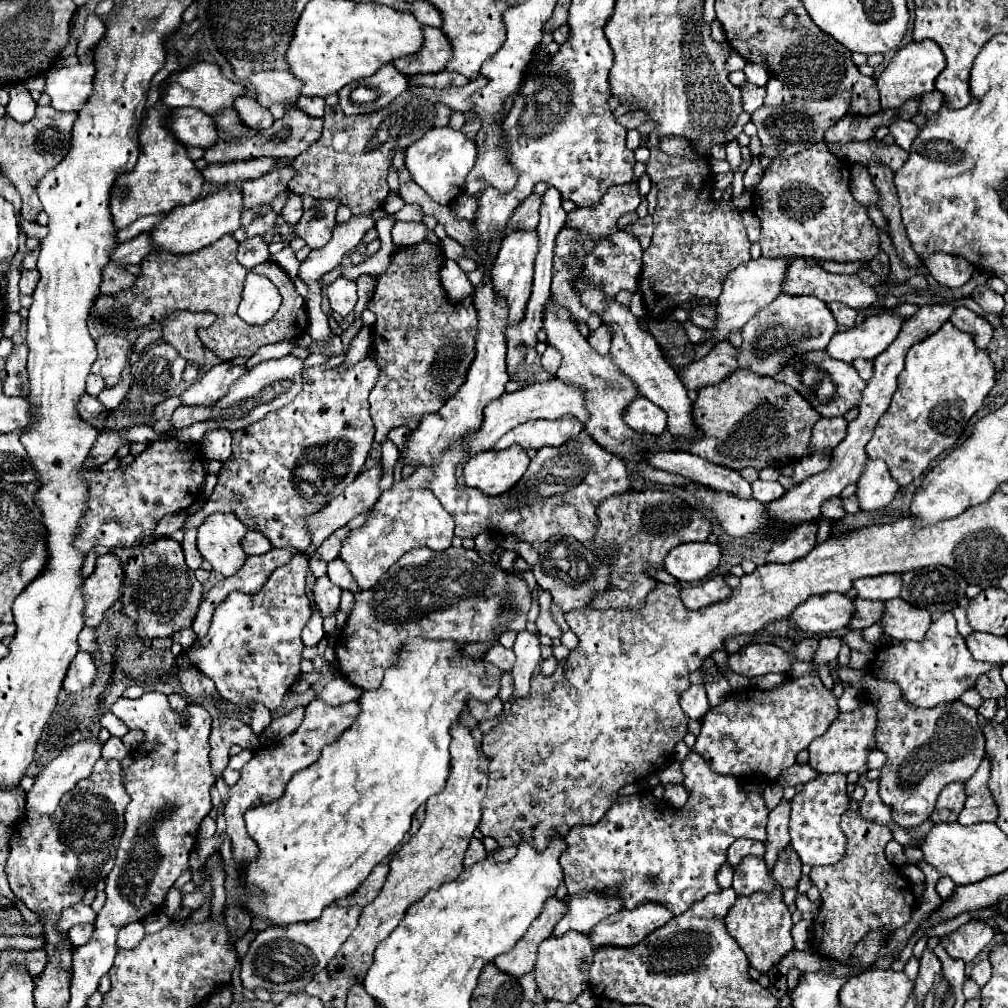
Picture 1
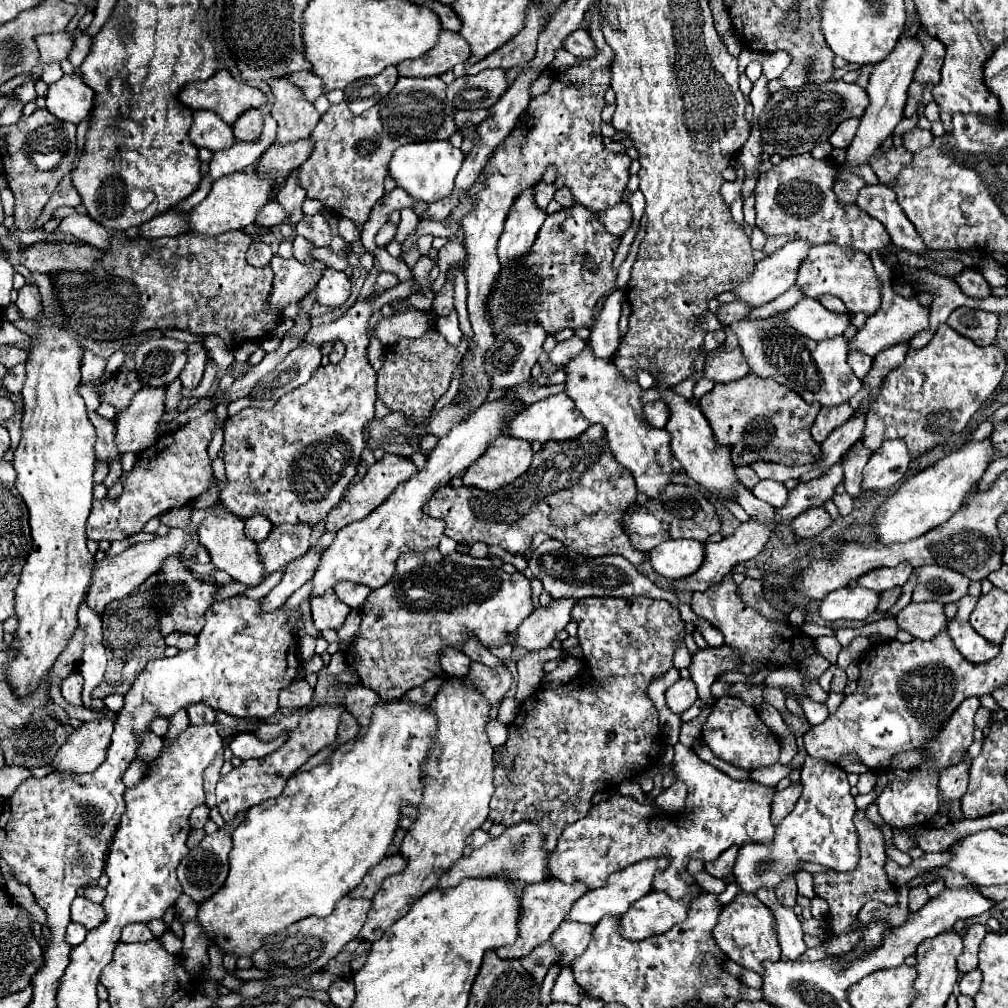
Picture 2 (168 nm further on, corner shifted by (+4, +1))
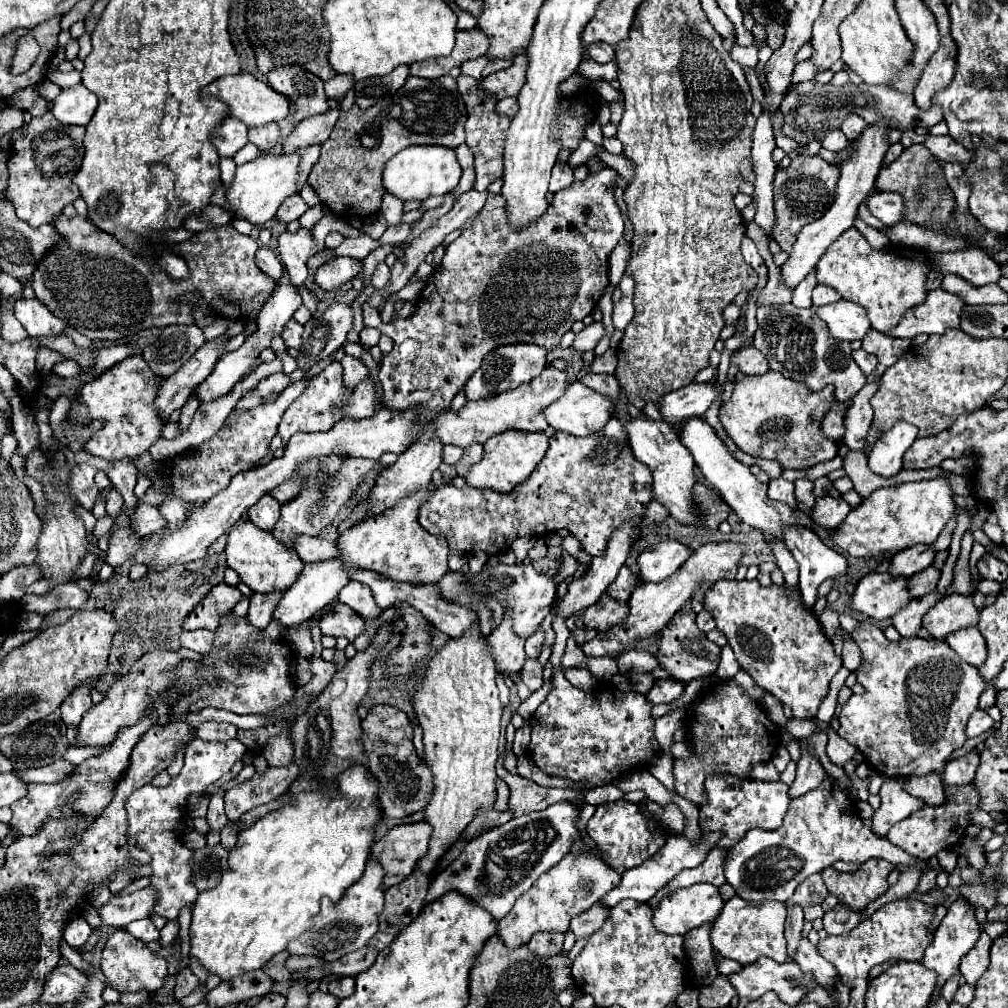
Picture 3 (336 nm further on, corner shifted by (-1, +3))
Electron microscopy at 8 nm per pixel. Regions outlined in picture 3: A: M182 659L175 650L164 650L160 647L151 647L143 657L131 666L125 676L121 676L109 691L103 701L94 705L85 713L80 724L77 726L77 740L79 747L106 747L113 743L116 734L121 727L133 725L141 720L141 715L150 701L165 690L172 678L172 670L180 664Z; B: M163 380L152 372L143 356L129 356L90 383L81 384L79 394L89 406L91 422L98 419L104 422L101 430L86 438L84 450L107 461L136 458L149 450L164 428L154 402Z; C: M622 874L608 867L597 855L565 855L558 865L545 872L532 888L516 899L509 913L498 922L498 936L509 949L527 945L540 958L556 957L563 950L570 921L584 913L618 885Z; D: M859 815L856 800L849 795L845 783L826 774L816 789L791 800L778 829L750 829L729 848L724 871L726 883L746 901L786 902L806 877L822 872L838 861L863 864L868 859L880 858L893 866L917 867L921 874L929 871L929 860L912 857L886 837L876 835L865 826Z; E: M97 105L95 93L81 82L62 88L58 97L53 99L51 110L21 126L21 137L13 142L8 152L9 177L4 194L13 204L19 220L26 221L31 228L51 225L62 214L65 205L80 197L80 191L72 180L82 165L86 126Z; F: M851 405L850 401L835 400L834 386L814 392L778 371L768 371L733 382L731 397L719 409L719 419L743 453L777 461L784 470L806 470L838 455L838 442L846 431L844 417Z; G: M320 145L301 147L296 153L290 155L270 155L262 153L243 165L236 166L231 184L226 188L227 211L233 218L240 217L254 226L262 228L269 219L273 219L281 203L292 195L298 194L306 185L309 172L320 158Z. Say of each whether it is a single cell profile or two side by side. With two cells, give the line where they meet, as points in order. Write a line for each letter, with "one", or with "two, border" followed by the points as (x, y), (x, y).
A: one
B: one
C: two, border (564, 934), (559, 931), (543, 930), (536, 932), (528, 940), (527, 944)
D: one
E: two, border (50, 110), (62, 123), (85, 126)
F: two, border (835, 400), (824, 414), (819, 428), (825, 436), (837, 442)
G: two, border (296, 152), (299, 159), (297, 185), (300, 188)

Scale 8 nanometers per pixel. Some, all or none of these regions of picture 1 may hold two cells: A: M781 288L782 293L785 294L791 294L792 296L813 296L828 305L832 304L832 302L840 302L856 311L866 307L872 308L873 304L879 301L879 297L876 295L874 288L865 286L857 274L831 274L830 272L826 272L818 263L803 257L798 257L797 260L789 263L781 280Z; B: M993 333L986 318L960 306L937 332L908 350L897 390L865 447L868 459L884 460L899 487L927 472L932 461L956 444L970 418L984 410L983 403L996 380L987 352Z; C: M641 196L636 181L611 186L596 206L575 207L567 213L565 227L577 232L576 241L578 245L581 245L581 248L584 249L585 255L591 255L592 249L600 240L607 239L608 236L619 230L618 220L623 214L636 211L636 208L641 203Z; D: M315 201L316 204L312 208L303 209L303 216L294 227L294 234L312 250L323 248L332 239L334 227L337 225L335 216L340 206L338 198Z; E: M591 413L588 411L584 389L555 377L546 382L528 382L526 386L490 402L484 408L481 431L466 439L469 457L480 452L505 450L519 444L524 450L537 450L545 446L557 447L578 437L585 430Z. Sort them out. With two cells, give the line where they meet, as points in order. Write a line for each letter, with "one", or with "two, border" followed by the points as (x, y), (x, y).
A: one
B: two, border (949, 321), (968, 333), (977, 347), (986, 349)
C: one
D: one
E: two, border (584, 427), (570, 414), (558, 419), (528, 419), (507, 431), (492, 446), (493, 448)

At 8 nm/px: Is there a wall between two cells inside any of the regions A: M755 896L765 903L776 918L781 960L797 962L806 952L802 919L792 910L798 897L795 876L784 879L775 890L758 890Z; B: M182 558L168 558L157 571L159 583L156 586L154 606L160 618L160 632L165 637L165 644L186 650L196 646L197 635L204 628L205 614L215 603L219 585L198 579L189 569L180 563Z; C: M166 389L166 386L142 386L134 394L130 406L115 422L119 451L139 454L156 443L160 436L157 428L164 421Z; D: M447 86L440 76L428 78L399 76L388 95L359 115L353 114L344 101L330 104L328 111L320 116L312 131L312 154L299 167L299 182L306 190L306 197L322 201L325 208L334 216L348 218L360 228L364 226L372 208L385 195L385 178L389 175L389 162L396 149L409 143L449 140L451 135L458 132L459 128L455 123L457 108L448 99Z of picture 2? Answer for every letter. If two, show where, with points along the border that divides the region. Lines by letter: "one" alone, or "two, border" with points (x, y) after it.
A: two, border (775, 892), (775, 898), (783, 906), (788, 906), (791, 909)
B: two, border (196, 636), (191, 633), (176, 631), (171, 632), (165, 638)
C: one
D: one

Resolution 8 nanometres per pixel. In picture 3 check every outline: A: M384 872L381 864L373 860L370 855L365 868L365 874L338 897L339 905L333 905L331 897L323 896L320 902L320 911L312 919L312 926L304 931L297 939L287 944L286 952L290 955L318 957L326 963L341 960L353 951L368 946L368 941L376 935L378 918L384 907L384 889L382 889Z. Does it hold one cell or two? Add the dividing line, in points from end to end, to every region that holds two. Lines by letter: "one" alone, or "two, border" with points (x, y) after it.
A: one

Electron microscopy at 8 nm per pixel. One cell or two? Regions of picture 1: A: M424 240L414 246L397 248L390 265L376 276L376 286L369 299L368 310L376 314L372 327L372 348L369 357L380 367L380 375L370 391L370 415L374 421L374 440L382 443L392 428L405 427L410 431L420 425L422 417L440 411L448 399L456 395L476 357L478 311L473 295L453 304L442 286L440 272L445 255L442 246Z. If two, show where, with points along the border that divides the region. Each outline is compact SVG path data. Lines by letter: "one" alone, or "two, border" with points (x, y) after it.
A: one

